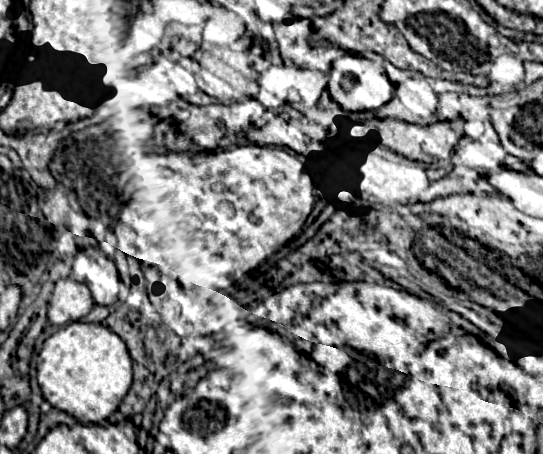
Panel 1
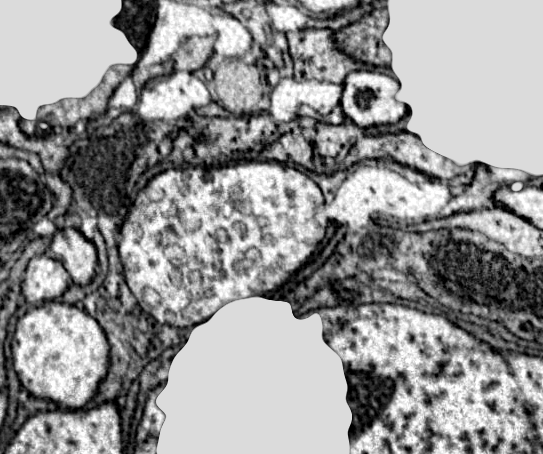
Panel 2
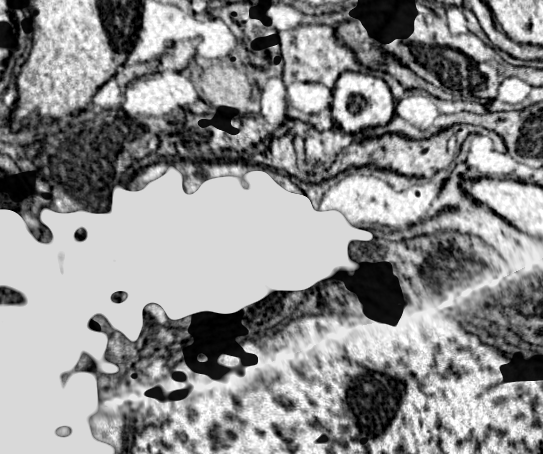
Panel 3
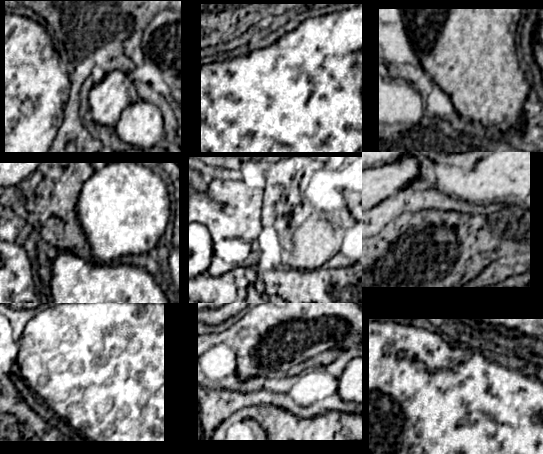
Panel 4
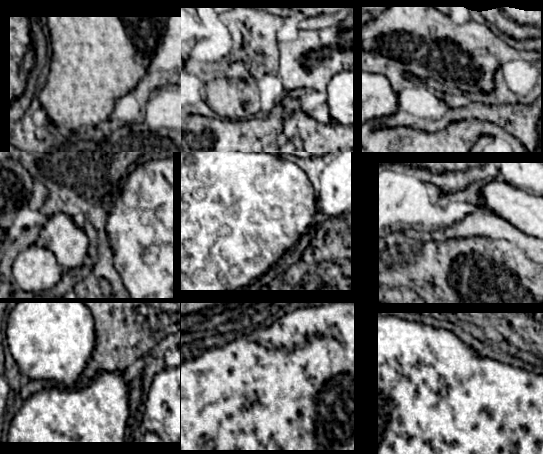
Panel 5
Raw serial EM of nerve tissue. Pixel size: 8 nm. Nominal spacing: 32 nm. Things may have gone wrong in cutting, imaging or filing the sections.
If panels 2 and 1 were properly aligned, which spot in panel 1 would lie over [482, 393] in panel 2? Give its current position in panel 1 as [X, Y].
[465, 374]

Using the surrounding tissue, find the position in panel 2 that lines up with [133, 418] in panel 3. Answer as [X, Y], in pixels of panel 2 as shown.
[134, 434]

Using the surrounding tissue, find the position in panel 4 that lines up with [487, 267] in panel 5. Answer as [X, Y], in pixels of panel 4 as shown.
[420, 239]

